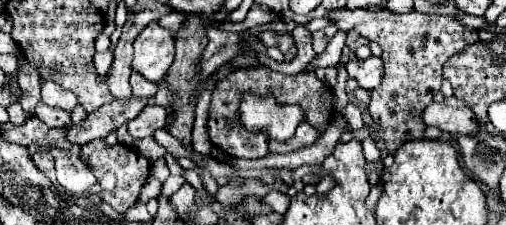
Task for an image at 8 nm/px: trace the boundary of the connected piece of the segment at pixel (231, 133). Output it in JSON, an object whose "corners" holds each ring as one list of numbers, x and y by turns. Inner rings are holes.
{"corners":[[258,67,258,69,238,69,234,73,230,73,228,77,220,79,214,93,212,93,212,105,210,105,210,117,208,117,208,135,210,135,210,143,220,147,224,153,228,153,230,157,244,157,244,159,260,159,264,155,268,155,268,135,266,133,254,133,242,127,242,123,238,123,238,115,240,115,240,101,242,101,242,93,256,93,260,97,268,97,272,95,278,105,286,105,286,103,294,103,300,105,304,109,304,117,306,121,316,127,320,133,326,131,328,121,332,117,334,111,334,93,332,87,328,87,326,83,322,83,314,73,298,73,298,75,284,75,284,73,276,73,268,67]]}

